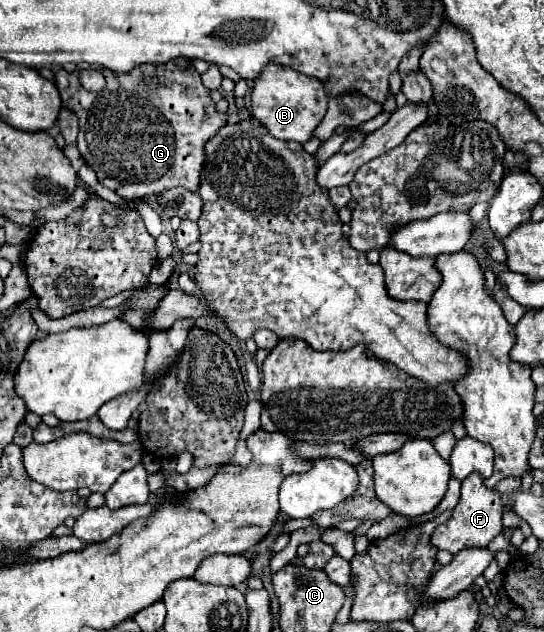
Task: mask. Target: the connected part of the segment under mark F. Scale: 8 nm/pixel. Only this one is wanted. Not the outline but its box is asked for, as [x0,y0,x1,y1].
[431,474,503,554]

